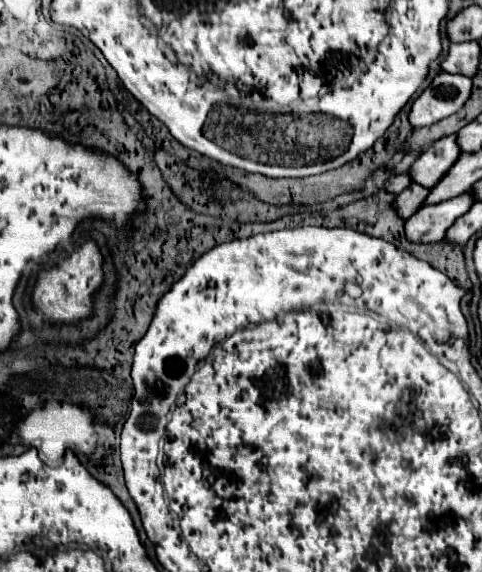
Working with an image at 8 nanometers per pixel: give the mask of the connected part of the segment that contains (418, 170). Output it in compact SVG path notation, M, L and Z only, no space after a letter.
M455 134L445 136L433 142L429 148L425 148L419 154L419 158L411 164L407 174L411 174L413 182L425 188L433 188L457 158L459 158L459 146L455 142Z

